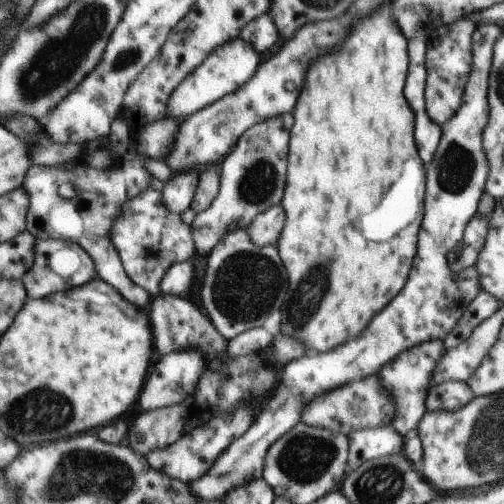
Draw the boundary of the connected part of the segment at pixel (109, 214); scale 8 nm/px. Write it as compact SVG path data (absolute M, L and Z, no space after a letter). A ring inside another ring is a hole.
M144 158L126 160L122 166L110 167L110 170L94 170L86 163L67 162L58 166L30 165L23 182L24 190L29 195L30 210L27 230L36 239L62 239L79 243L94 261L97 277L114 286L122 298L126 298L134 306L142 306L142 310L150 305L150 294L138 286L124 270L122 261L112 244L112 224L122 214L122 208L128 200L150 187L152 175L146 170ZM70 182L78 188L78 196L62 198L58 194L60 184Z

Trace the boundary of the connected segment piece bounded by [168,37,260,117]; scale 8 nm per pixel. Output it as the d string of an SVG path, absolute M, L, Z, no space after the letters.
M240 37L224 42L174 90L174 94L170 96L168 117L187 117L202 110L206 105L211 105L222 97L237 92L241 86L250 81L250 78L253 78L254 72L258 72L256 70L258 64L260 64L260 56L250 48L250 44L240 40Z

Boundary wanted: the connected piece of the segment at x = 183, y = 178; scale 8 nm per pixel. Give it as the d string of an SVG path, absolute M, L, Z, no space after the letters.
M196 169L189 172L178 172L172 174L165 183L161 192L166 206L174 214L186 212L188 204L193 204L194 190L198 188L198 176L196 174L198 174Z

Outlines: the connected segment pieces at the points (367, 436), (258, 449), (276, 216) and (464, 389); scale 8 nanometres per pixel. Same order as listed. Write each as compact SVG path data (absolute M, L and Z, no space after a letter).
M392 425L354 430L349 434L347 473L376 457L404 455L404 437Z
M496 23L475 26L471 42L472 70L464 88L462 104L454 117L450 118L450 122L444 122L446 126L441 125L438 148L432 162L425 168L424 210L418 233L418 254L414 258L406 286L380 314L372 318L368 328L358 338L350 338L342 346L328 352L313 352L302 356L280 369L280 384L255 413L254 424L228 446L228 450L216 460L212 470L208 470L200 480L194 482L202 498L218 500L236 484L244 486L248 484L248 480L262 478L264 456L270 445L300 423L302 410L314 398L348 382L377 374L383 365L412 346L430 340L443 341L462 318L470 302L482 292L482 286L478 284L456 284L457 275L448 264L448 256L460 248L466 225L476 214L480 198L485 192L489 166L482 148L482 134L490 114L487 95L489 72L493 48L500 32L501 27Z
M282 205L271 206L261 212L256 220L252 221L246 230L256 246L274 245L278 242L284 226L285 214Z
M448 381L429 387L425 400L426 410L455 411L466 406L474 398L467 381Z

